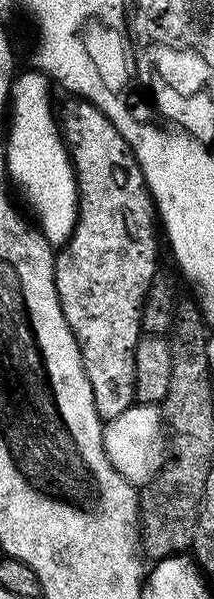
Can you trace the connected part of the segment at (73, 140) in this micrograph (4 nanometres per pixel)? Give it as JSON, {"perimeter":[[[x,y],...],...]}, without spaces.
{"perimeter":[[[78,101],[69,103],[64,108],[63,114],[61,110],[61,133],[64,142],[69,147],[71,164],[75,167],[75,183],[79,185],[79,221],[76,222],[69,241],[55,254],[55,287],[61,304],[61,312],[79,345],[85,376],[89,380],[89,388],[93,388],[93,404],[97,408],[100,418],[110,420],[121,416],[121,412],[125,412],[137,402],[135,396],[135,349],[143,330],[143,300],[147,297],[151,282],[157,277],[158,270],[155,269],[159,266],[160,235],[157,233],[157,211],[151,191],[147,189],[147,182],[143,179],[139,162],[135,159],[135,154],[125,140],[125,136],[121,136],[121,132],[117,132],[115,125],[91,101]]]}

